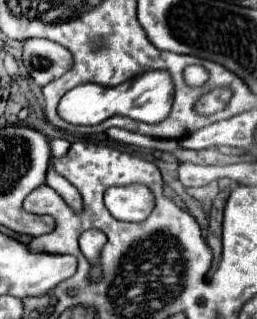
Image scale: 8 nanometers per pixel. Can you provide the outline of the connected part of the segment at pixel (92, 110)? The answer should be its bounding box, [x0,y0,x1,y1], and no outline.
[58,70,174,126]

